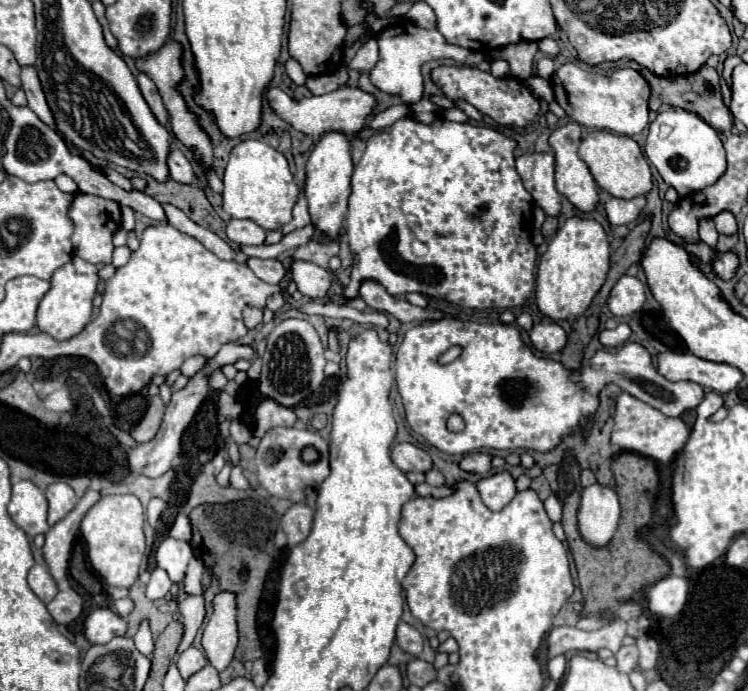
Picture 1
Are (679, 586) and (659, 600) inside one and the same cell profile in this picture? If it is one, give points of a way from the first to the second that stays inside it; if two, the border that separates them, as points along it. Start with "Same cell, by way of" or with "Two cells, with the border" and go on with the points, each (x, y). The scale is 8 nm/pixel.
Same cell, by way of (665, 587)

